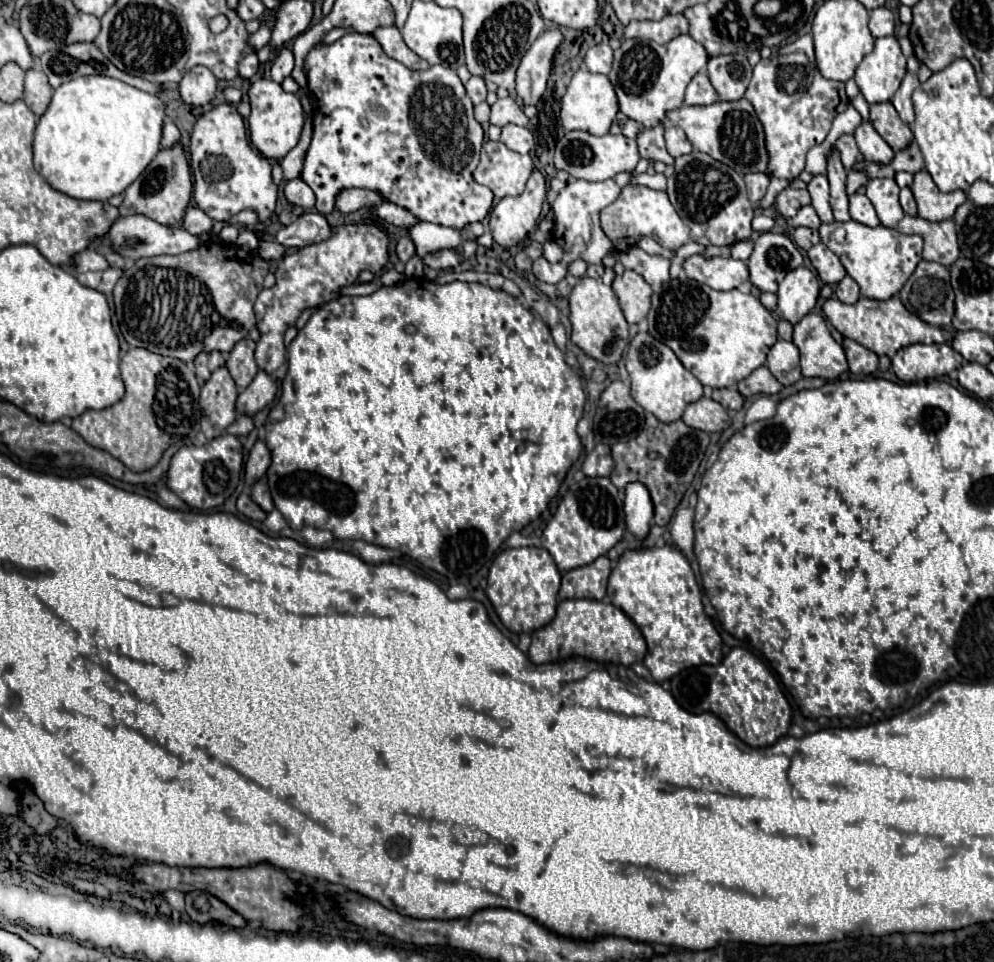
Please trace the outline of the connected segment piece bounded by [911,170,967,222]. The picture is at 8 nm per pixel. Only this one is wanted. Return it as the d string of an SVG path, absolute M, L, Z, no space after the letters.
M921 170L915 174L911 190L917 200L919 216L929 222L941 222L941 220L953 218L957 206L963 204L963 200L967 200L963 190L955 190L949 194L939 192L939 188L935 186L935 182L927 170Z

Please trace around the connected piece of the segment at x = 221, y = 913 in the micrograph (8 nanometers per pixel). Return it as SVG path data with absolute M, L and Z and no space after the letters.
M187 898L187 914L191 916L191 920L197 920L201 924L207 924L207 922L221 922L225 926L231 926L231 928L243 928L247 922L243 920L243 916L239 916L233 908L229 908L227 904L223 904L219 898L209 898L211 900L211 908L205 912L205 914L197 914L193 908L191 908L191 898Z

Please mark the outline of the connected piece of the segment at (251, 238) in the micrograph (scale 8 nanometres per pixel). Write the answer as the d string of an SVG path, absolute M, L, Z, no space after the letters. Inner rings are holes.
M243 228L241 234L239 234L239 238L237 238L237 246L247 246L247 248L251 248L251 250L257 250L257 246L259 246L259 238L255 236L255 232Z

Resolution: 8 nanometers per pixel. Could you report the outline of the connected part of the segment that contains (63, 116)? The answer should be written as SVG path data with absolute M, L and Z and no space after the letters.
M83 76L61 84L51 98L47 112L39 118L33 140L37 172L59 192L79 200L107 202L133 184L147 164L161 150L165 104L159 96L141 92L109 76Z

